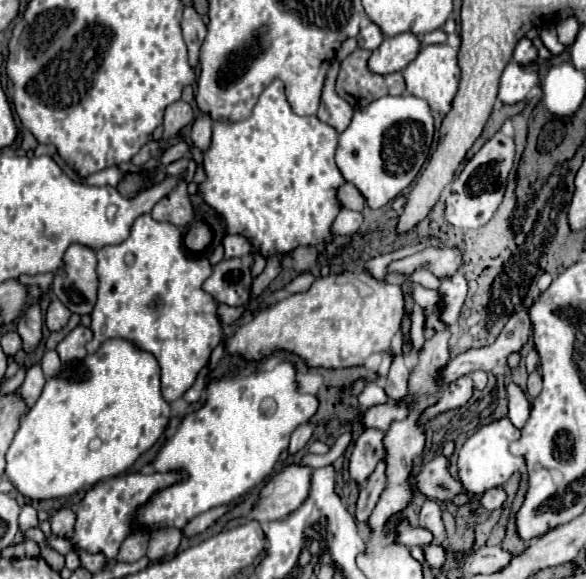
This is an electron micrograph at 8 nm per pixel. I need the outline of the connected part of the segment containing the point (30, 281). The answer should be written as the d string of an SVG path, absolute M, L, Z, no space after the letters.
M42 274L36 276L28 276L28 275L21 275L17 278L19 283L24 285L36 285L43 290L43 294L41 296L40 302L46 295L46 290L50 287L54 278L54 274Z

